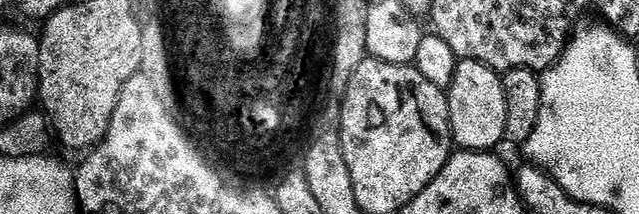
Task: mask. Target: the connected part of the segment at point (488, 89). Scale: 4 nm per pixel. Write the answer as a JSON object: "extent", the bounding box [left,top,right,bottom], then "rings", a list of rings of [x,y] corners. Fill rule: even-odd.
{"extent":[446,58,507,152],"rings":[[[464,58],[457,64],[455,79],[446,96],[451,117],[451,136],[459,150],[491,152],[499,141],[507,138],[505,88],[500,71],[472,58]]]}

